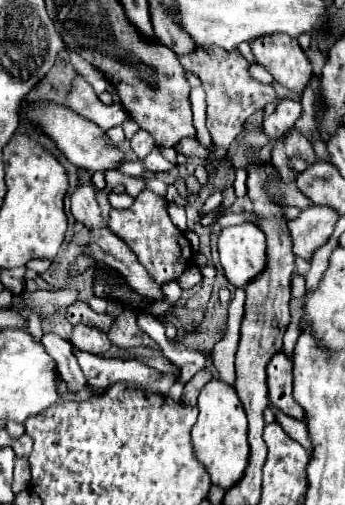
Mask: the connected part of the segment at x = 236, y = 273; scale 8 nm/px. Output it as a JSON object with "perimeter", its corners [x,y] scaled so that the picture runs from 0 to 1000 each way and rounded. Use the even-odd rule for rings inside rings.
{"perimeter":[[[742,444],[649,451],[632,471],[632,499],[649,547],[678,570],[713,570],[771,535],[771,471]]]}

